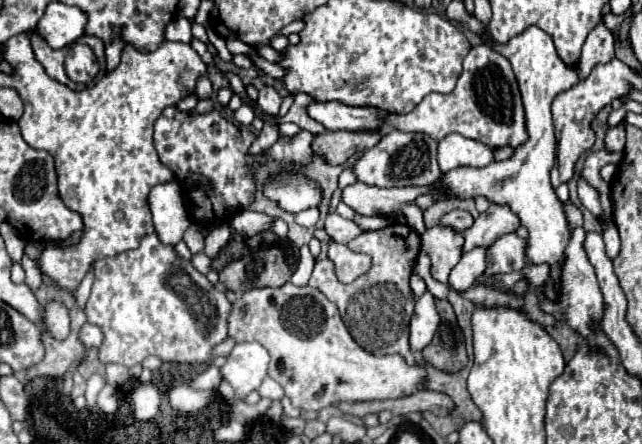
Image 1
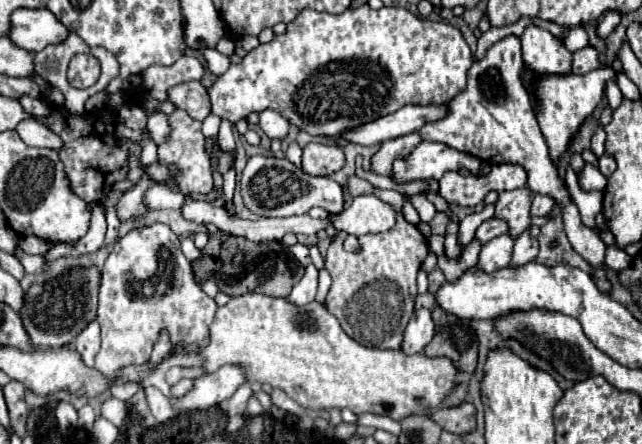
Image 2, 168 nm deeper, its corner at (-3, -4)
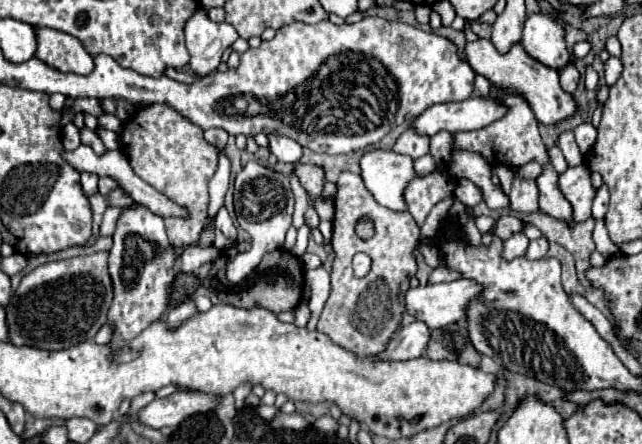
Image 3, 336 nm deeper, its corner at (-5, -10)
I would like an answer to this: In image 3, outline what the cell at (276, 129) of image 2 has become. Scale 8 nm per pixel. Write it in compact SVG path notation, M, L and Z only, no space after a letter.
M269 135L271 141L271 153L283 161L283 163L291 163L297 165L303 157L303 147L299 143L295 143L293 139L281 137L281 135Z

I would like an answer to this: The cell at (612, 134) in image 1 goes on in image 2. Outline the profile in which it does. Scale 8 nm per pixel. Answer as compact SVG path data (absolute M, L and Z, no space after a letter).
M603 153L603 155L599 157L599 171L601 171L601 173L605 173L607 177L615 171L615 167L617 167L617 161L615 161L615 157L613 157L613 155Z

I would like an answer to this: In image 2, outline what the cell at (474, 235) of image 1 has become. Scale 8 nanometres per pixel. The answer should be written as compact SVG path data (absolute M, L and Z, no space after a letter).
M513 189L499 193L495 203L495 219L507 223L507 235L517 239L531 225L531 195L529 189Z

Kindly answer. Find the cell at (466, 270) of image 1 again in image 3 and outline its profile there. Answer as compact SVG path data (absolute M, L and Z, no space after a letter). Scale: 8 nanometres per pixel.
M515 233L511 239L507 239L507 241L505 241L503 257L505 257L507 261L511 261L511 259L515 259L515 257L525 255L527 245L529 245L529 239L525 237L525 233Z

